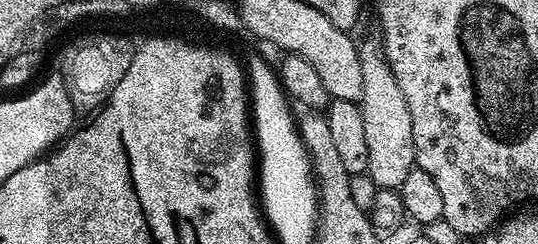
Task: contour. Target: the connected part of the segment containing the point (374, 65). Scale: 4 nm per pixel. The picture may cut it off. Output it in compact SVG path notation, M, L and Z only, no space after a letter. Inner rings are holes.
M380 40L361 41L357 46L359 63L363 67L363 95L360 99L363 111L363 128L367 138L367 167L369 178L374 181L378 189L400 190L403 179L411 175L415 167L415 143L411 131L411 113L407 111L407 101L403 99L403 91L399 91L399 83L395 83L395 75L385 58L385 51L381 48Z

